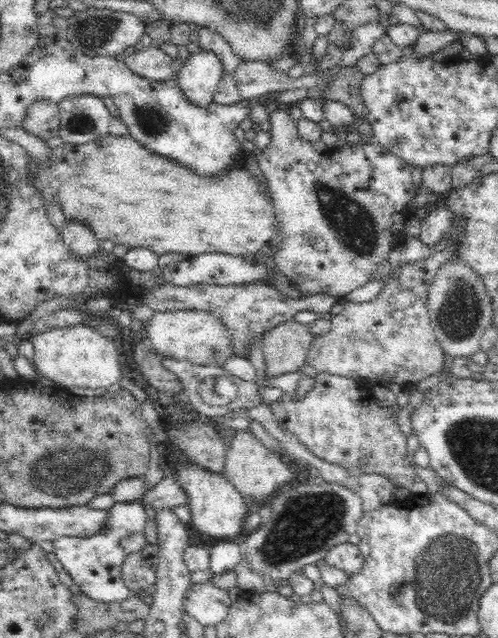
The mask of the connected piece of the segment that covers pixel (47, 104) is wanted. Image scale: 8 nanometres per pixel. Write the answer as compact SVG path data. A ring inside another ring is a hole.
M36 100L28 106L22 127L28 133L46 140L58 135L60 128L60 111L57 103L49 100Z

